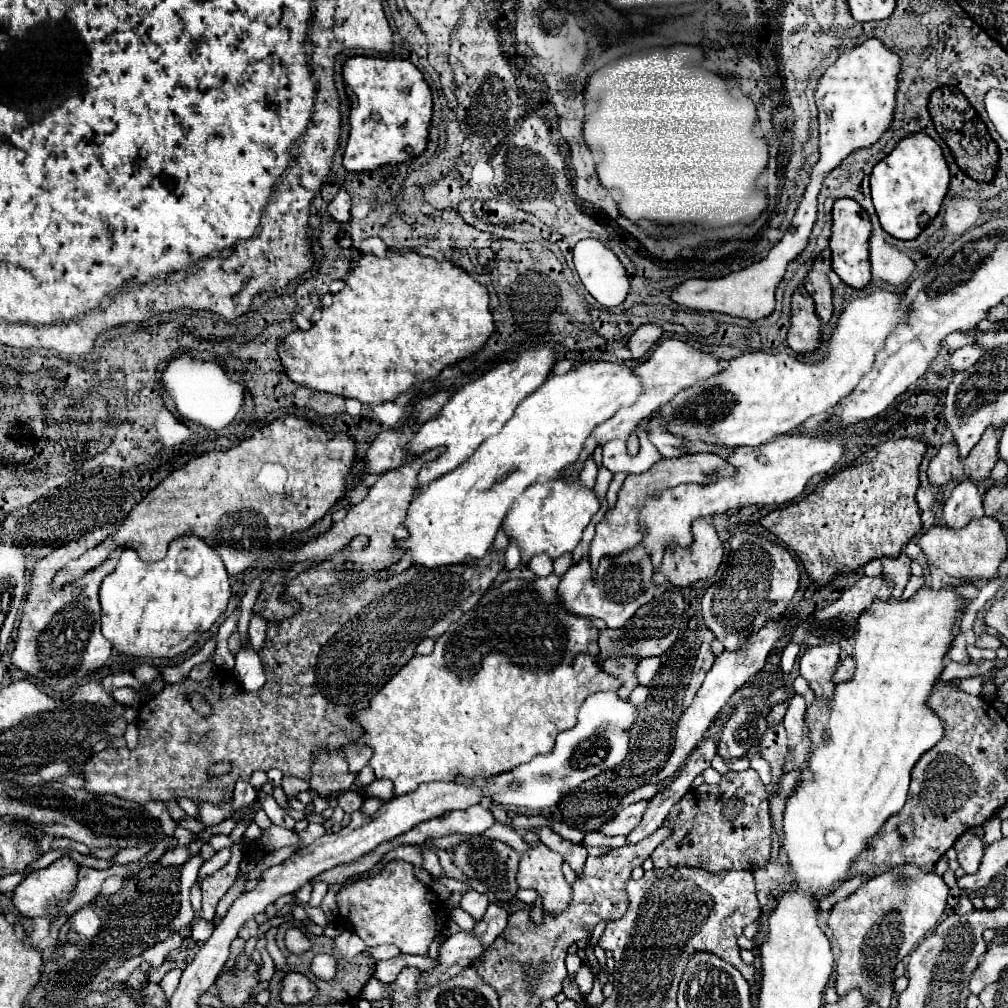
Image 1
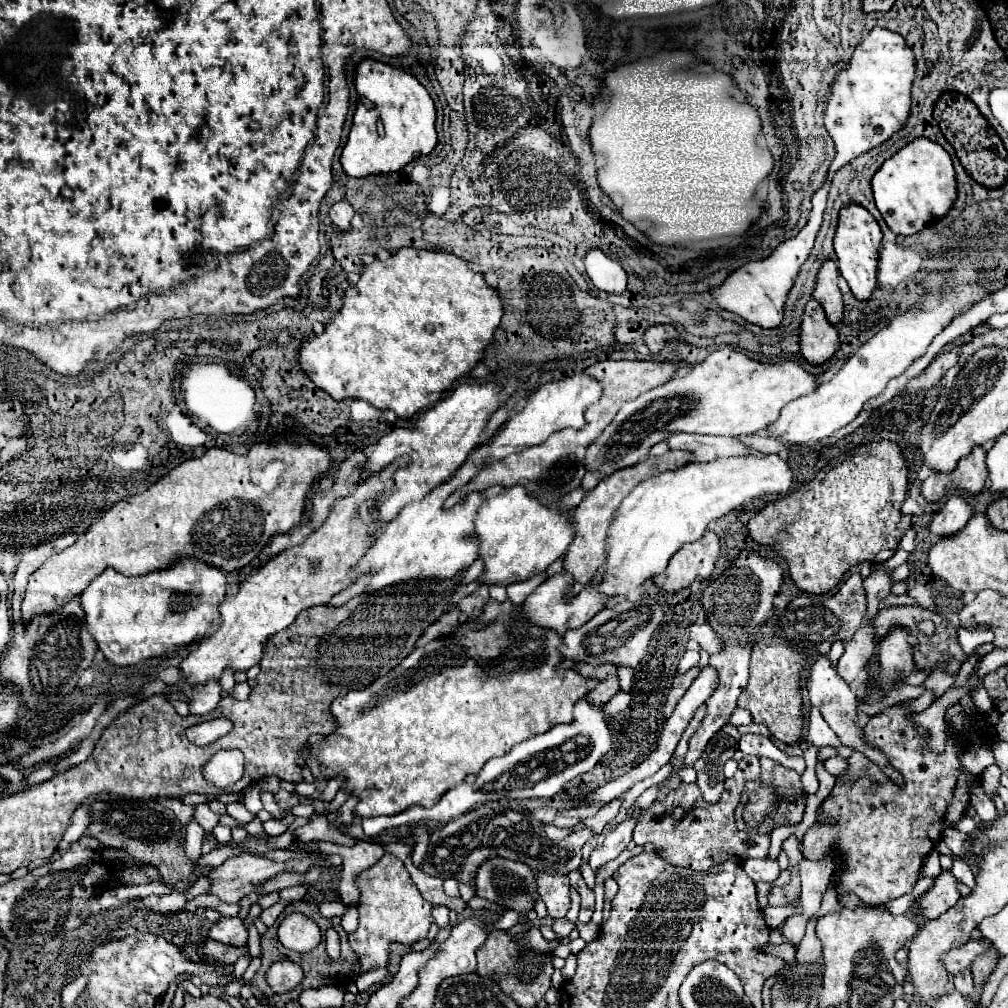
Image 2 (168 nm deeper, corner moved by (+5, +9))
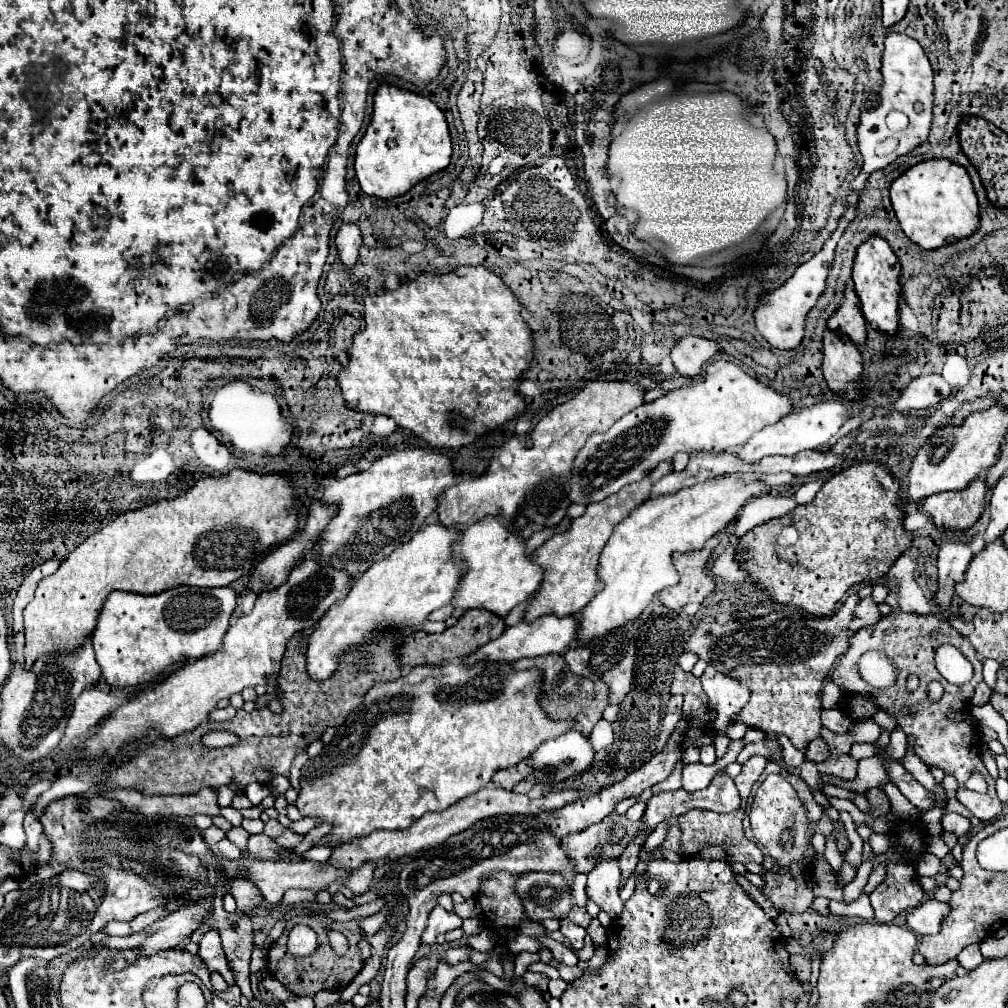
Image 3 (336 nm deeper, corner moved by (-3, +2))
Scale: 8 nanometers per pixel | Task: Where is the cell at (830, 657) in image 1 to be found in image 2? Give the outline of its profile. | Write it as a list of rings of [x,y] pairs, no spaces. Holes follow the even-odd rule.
[[[819,656],[819,658],[809,666],[809,674],[807,674],[807,680],[805,680],[805,688],[807,688],[807,692],[809,692],[811,704],[819,708],[819,712],[823,714],[823,718],[827,720],[827,724],[831,726],[831,730],[839,736],[841,744],[843,744],[843,746],[857,748],[859,752],[863,752],[869,760],[873,760],[875,764],[879,764],[879,766],[883,768],[883,772],[885,772],[893,782],[899,784],[899,772],[895,772],[895,770],[887,764],[883,752],[865,746],[865,742],[863,742],[863,730],[859,728],[859,722],[857,722],[857,698],[855,698],[855,694],[851,692],[851,688],[847,686],[847,682],[839,676],[837,668],[829,662],[827,656]]]

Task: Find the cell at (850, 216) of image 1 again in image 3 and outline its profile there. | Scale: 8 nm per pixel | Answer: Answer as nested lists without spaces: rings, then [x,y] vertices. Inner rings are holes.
[[[873,237],[857,249],[857,257],[853,265],[853,281],[861,301],[863,317],[875,331],[881,331],[887,335],[895,335],[899,329],[899,297],[901,297],[899,275],[901,275],[899,259],[895,257],[895,253],[891,251],[885,239]]]

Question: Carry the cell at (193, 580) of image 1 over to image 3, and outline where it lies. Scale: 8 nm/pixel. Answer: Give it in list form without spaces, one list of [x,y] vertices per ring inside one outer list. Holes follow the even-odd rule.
[[[175,587],[157,595],[113,591],[101,609],[91,639],[101,677],[113,687],[135,687],[155,679],[173,663],[195,661],[217,651],[233,609],[235,591],[229,587]]]

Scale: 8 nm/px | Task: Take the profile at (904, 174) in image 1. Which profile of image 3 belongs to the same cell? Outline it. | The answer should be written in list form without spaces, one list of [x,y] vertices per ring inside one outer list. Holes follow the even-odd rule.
[[[947,159],[923,161],[891,185],[891,203],[905,235],[923,249],[939,249],[967,239],[979,229],[979,201],[969,173]]]

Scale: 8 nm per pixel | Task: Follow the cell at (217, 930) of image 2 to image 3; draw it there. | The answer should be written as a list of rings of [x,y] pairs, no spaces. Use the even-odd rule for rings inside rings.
[[[215,929],[207,931],[201,941],[199,941],[199,957],[203,959],[205,967],[209,973],[213,971],[219,971],[227,981],[231,981],[235,985],[235,977],[231,975],[229,971],[229,965],[227,965],[227,959],[225,959],[225,951],[221,947],[221,939],[219,939],[219,933]]]

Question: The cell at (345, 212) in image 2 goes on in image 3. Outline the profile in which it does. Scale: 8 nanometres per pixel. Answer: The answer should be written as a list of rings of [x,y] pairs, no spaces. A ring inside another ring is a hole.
[[[343,223],[335,237],[335,245],[339,251],[339,261],[345,263],[345,267],[353,267],[359,255],[359,247],[361,247],[359,227],[355,223]]]

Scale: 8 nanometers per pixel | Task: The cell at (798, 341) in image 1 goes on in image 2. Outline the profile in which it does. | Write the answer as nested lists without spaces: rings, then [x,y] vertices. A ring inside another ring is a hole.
[[[811,298],[805,306],[799,332],[799,348],[803,358],[809,364],[823,364],[835,354],[837,346],[839,346],[837,330],[827,322],[819,302]]]

